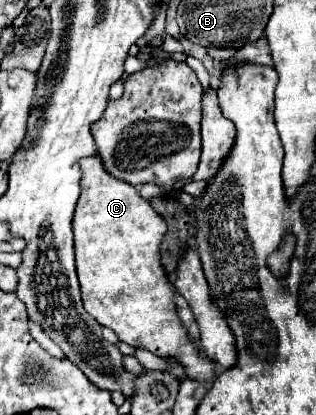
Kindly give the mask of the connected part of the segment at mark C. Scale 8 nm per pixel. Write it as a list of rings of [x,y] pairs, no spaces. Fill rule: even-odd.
[[[91,155],[79,161],[81,167],[81,195],[73,215],[73,235],[75,235],[75,265],[81,285],[81,297],[85,311],[97,319],[103,327],[109,327],[117,333],[121,341],[131,347],[143,347],[159,357],[175,357],[183,363],[187,377],[195,381],[213,379],[215,365],[199,355],[199,349],[189,341],[187,331],[183,329],[175,303],[173,303],[173,287],[161,267],[159,261],[159,243],[167,231],[161,215],[153,211],[149,201],[141,199],[139,191],[123,181],[111,177],[103,165],[99,155]]]

